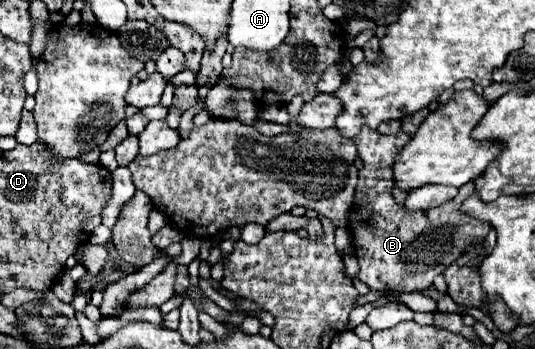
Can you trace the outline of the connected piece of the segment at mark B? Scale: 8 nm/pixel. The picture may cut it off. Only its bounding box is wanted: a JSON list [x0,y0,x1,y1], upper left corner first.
[349,128,491,292]

